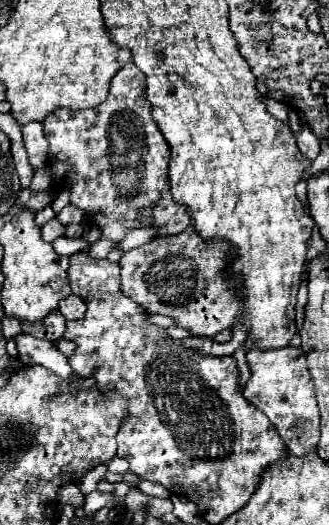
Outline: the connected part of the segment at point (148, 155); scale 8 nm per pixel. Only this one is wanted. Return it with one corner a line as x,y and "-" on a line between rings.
127,64
115,74
115,78
111,80
109,98
103,104
83,112
61,108
47,116
43,130
49,142
47,168
53,174
55,188
67,190
71,204
89,212
89,224
101,230
101,238
109,238
117,244
125,238
127,232
135,230
137,226
151,228
157,232
157,236
173,236
183,232
191,224
187,210
183,206
177,206
171,198
167,178
169,144
151,116
151,104
145,98
145,76
143,72
139,72
139,68
135,68
135,64

